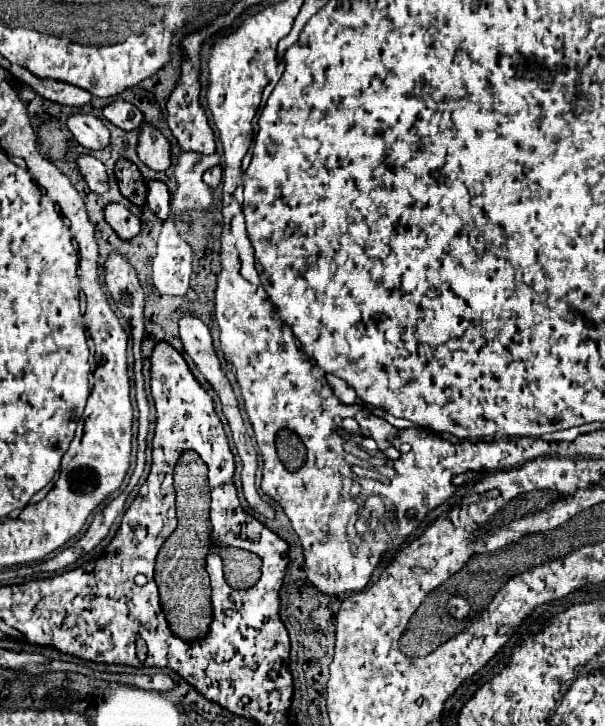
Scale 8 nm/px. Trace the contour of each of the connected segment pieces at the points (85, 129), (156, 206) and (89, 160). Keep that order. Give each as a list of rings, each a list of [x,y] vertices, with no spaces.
[[[76,114],[68,118],[68,128],[76,142],[88,150],[100,150],[110,144],[110,132],[104,122],[90,114]]]
[[[148,182],[148,206],[150,210],[160,218],[160,220],[168,220],[170,216],[170,194],[166,184],[162,182]]]
[[[80,156],[78,166],[80,166],[80,174],[84,176],[84,180],[88,182],[92,192],[104,194],[108,190],[106,168],[104,168],[104,164],[100,160],[96,160],[94,156]]]

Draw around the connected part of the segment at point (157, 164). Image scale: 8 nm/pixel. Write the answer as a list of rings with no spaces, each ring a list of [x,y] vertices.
[[[142,124],[140,142],[138,142],[138,158],[154,172],[166,172],[172,164],[170,160],[170,144],[160,134],[160,130]]]

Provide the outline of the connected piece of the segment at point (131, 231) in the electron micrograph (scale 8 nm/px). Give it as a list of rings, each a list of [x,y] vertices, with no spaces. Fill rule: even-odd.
[[[108,204],[106,206],[106,222],[112,230],[120,236],[120,240],[132,240],[140,234],[140,220],[132,216],[132,212],[122,204]]]

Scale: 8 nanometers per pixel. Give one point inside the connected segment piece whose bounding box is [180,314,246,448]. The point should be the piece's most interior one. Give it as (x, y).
(195, 336)

